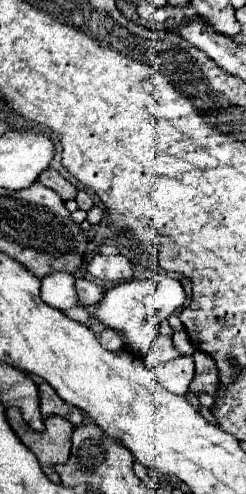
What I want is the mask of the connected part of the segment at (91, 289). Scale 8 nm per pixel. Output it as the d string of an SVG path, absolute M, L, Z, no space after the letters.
M77 278L75 282L77 294L79 294L79 304L81 306L97 306L101 302L101 296L105 294L105 288L89 278Z

